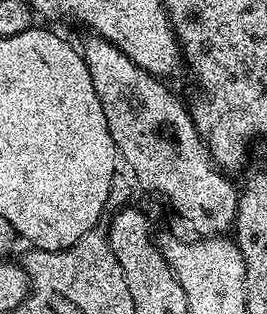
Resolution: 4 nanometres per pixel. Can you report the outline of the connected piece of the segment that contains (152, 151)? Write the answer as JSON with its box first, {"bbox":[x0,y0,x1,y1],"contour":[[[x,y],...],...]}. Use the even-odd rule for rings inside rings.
{"bbox":[81,34,239,237],"contour":[[[92,34],[88,38],[81,52],[89,67],[93,87],[96,88],[105,114],[105,123],[109,123],[109,131],[122,164],[124,161],[131,168],[141,188],[164,197],[168,207],[183,220],[184,227],[195,232],[192,234],[199,237],[226,234],[235,223],[239,189],[227,178],[230,176],[212,161],[186,104],[182,104],[160,78],[137,67],[115,44],[109,43],[99,34]]]}

